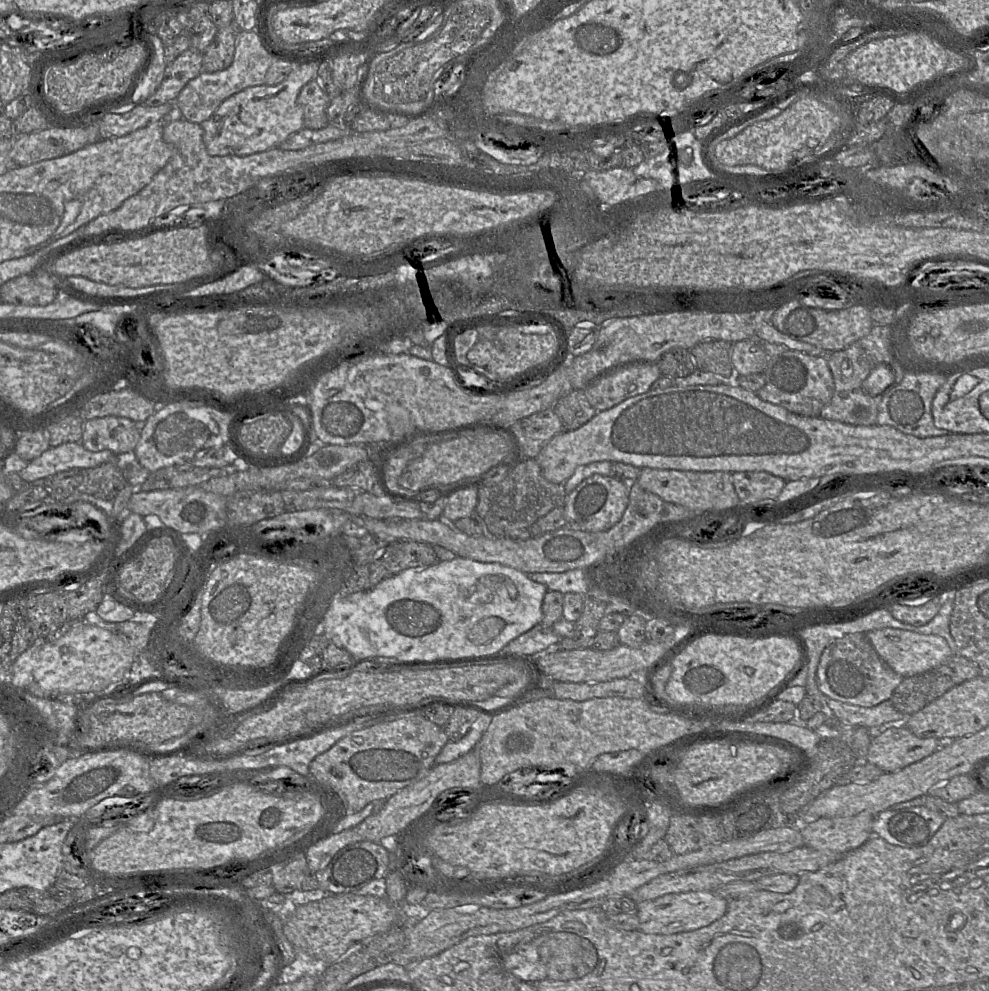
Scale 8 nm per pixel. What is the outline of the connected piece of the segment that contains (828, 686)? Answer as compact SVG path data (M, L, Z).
M846 634L824 649L816 671L817 684L823 694L863 707L873 707L891 698L904 677L880 658L866 634Z

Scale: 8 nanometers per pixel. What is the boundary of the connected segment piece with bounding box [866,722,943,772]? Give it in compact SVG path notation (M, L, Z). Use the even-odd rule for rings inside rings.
M904 722L874 731L866 761L883 772L895 772L935 752L942 744L936 738L915 736Z

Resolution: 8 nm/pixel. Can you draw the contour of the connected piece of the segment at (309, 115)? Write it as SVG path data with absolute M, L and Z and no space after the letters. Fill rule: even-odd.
M315 79L302 87L298 96L298 103L303 110L305 128L322 129L328 125L329 97Z

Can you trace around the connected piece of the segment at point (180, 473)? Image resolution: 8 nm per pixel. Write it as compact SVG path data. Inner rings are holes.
M192 463L173 465L151 472L141 482L139 489L143 491L154 491L200 485L214 477L227 476L236 469L237 466L197 467Z

